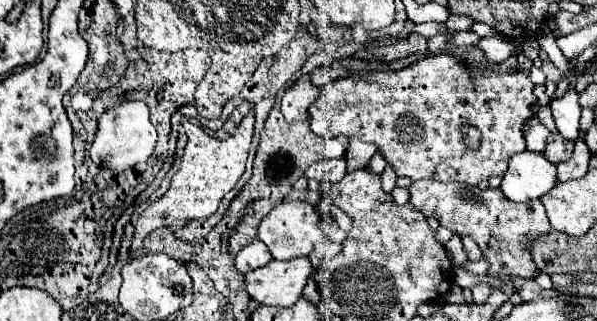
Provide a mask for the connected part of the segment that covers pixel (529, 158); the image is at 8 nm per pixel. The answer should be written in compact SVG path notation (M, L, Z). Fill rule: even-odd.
M524 150L512 156L500 190L510 200L530 202L542 198L556 186L556 164L552 164L542 152Z

